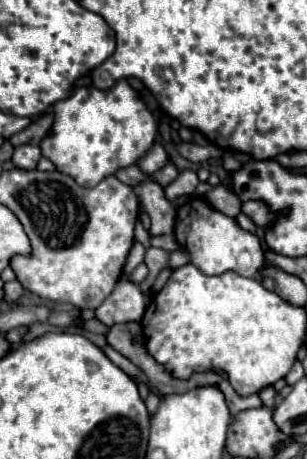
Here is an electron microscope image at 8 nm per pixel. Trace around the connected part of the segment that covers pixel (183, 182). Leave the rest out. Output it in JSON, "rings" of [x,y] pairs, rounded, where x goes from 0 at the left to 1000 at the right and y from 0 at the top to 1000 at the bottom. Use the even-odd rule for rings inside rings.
{"rings":[[[596,370],[596,375],[583,379],[583,392],[570,392],[570,401],[550,401],[550,405],[537,410],[537,427],[544,427],[544,436],[557,436],[557,440],[564,440],[577,427],[596,427],[596,423],[622,427],[642,401],[648,401],[642,375],[635,375],[635,370]]]}

